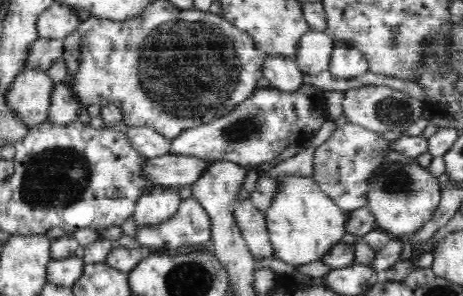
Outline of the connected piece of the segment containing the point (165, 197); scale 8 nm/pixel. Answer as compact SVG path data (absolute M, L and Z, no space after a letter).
M177 187L155 188L145 194L133 210L137 226L160 226L169 221L181 204L181 196Z

